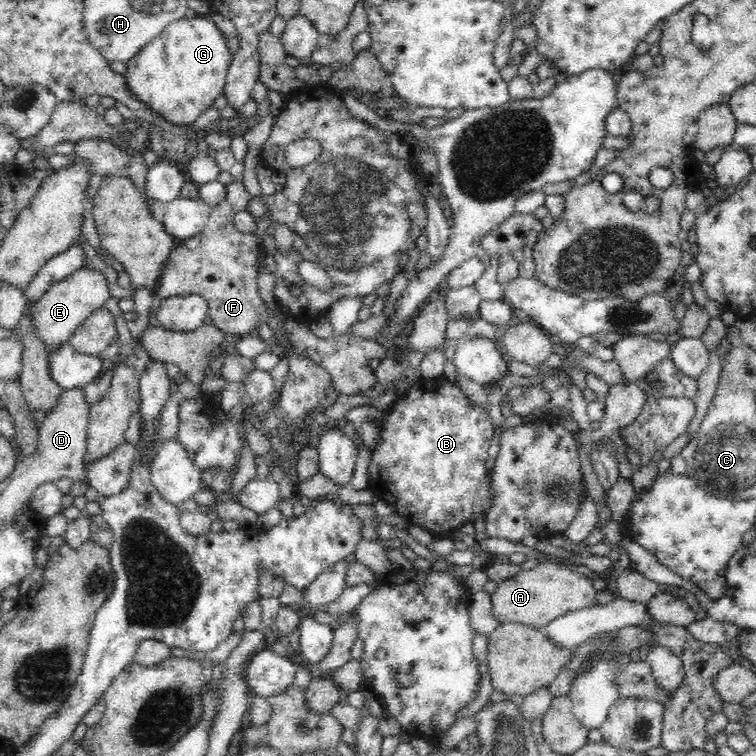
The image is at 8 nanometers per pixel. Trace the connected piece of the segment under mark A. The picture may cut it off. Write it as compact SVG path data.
M550 561L538 563L530 570L522 569L498 583L491 598L492 613L498 621L524 623L536 629L541 629L563 614L597 605L597 591L590 577Z

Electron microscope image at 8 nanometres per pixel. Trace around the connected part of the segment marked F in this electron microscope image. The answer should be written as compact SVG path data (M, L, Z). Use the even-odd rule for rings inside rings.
M242 182L226 184L226 191L226 200L218 206L212 206L204 230L193 237L176 241L162 268L155 295L157 300L162 300L170 296L199 294L208 301L213 325L224 334L243 336L261 325L259 309L264 306L257 285L261 237L255 233L240 232L233 223L234 216L240 210L247 210L247 204L253 196Z

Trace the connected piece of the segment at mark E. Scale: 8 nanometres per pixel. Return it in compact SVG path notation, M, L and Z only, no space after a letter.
M86 265L60 282L52 284L42 294L42 298L37 300L32 310L32 327L36 337L46 344L46 353L52 353L62 347L63 343L69 342L74 332L77 332L78 326L81 326L86 318L89 318L96 310L104 308L106 300L110 297L108 292L106 277L100 271L88 268Z

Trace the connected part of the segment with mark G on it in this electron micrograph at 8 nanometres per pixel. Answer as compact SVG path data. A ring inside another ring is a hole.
M206 16L182 18L166 26L127 62L127 88L170 124L194 124L222 95L233 54L223 32Z

